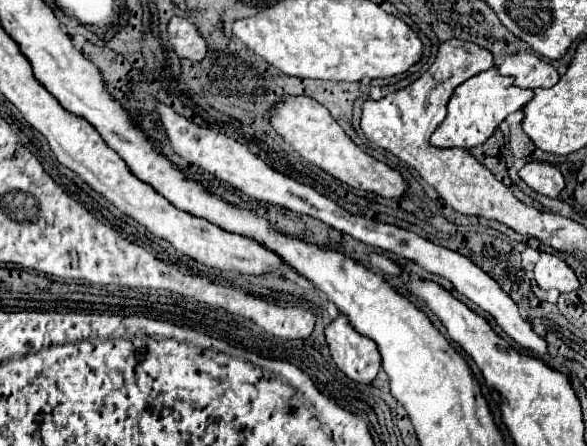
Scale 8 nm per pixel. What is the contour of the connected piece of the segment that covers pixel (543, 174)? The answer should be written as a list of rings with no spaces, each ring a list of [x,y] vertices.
[[[527,163],[519,169],[519,177],[531,185],[533,191],[547,197],[551,197],[551,191],[561,191],[565,187],[563,175],[549,163]]]

